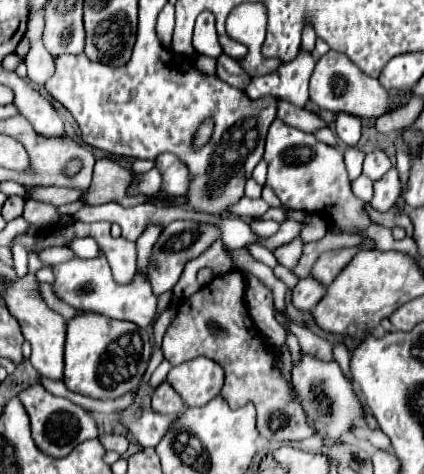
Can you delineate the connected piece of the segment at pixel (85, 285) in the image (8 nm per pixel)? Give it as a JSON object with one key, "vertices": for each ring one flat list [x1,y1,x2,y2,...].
{"vertices":[[101,254,95,260,81,260,75,258,71,262,59,264,53,268,57,282,55,282,55,294,61,296,63,302,81,308,81,310,91,310,97,314,105,314,109,318,117,318,117,320,129,320,141,328,147,328,153,320,153,312,157,308,157,302,153,300,151,294,151,286,145,282,145,278,141,278,141,274,137,276,137,282,129,284,129,286,119,286,109,270,109,264,105,260,105,256]]}

